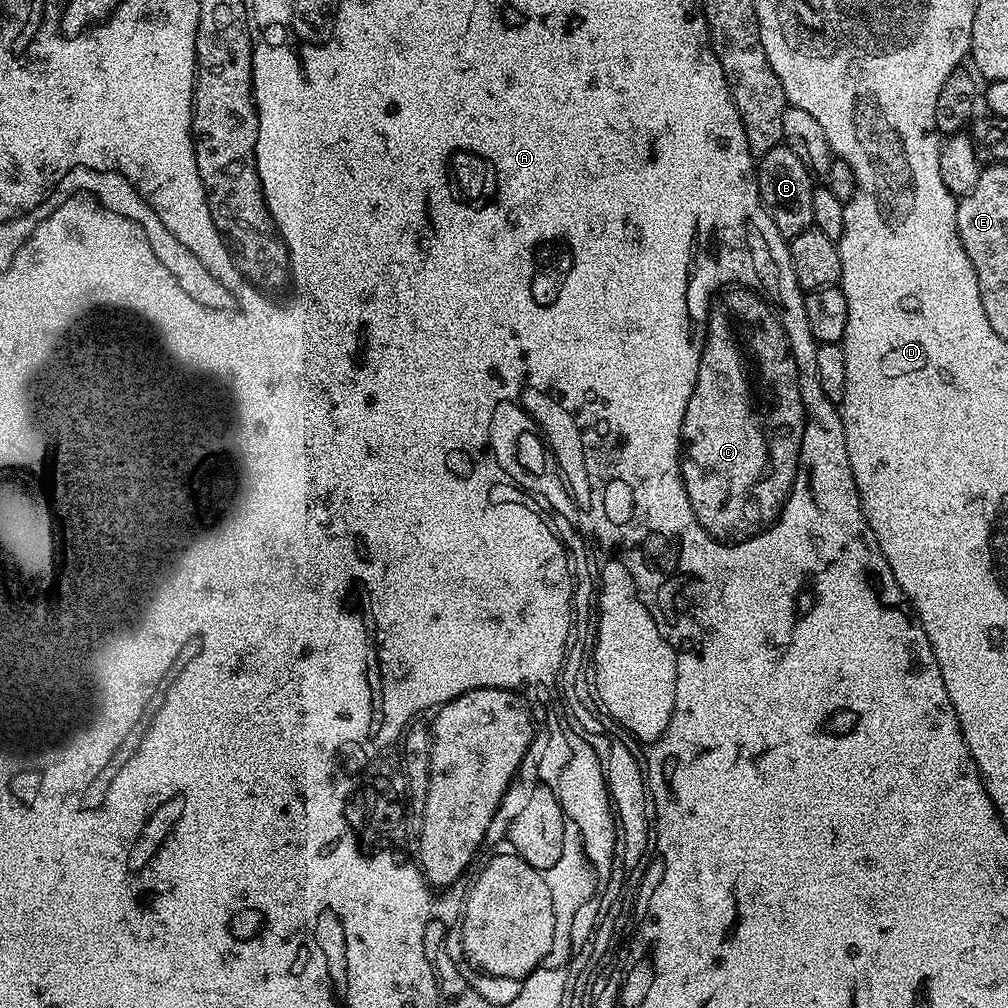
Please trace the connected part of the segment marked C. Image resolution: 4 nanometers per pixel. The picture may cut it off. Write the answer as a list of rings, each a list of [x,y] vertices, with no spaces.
[[[732,286],[713,303],[708,314],[698,378],[694,382],[690,402],[686,402],[686,414],[682,418],[680,477],[684,479],[684,489],[690,498],[694,518],[698,518],[702,530],[706,530],[707,540],[712,540],[716,548],[744,548],[744,544],[752,544],[752,540],[764,540],[764,536],[772,536],[772,532],[780,528],[780,520],[784,520],[788,504],[792,504],[792,492],[800,488],[800,468],[804,468],[804,460],[808,460],[808,424],[812,420],[812,412],[808,412],[808,400],[804,400],[804,368],[799,368],[799,364],[800,356],[796,356],[796,344],[792,344],[792,328],[788,328],[788,324],[782,324],[772,305],[760,293],[753,292],[750,288]]]

